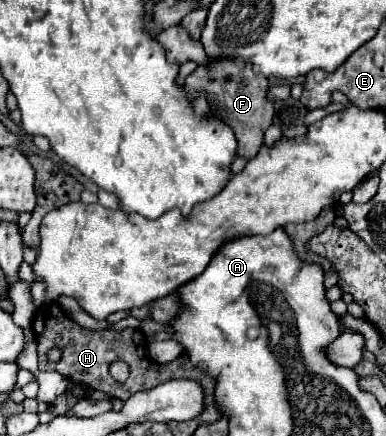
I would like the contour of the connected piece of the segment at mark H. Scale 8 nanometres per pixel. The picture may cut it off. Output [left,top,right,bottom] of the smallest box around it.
[32,303,216,401]

